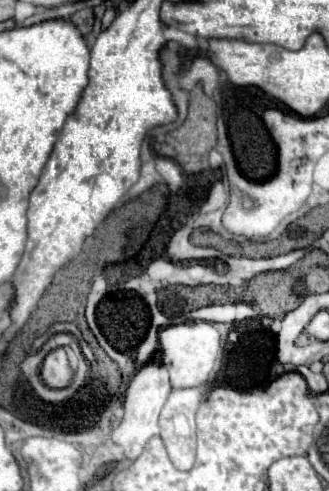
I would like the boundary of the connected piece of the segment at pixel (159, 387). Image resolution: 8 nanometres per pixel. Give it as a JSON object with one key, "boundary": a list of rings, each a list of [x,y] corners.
{"boundary":[[[146,363],[130,381],[128,389],[126,389],[126,397],[124,397],[124,417],[122,423],[118,425],[118,429],[114,429],[112,433],[112,441],[118,443],[124,449],[124,455],[134,461],[144,445],[150,441],[150,437],[160,433],[160,425],[158,425],[158,417],[160,411],[170,395],[170,379],[168,379],[168,371],[164,369],[164,365],[160,363]]]}

